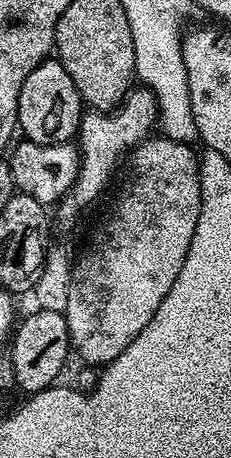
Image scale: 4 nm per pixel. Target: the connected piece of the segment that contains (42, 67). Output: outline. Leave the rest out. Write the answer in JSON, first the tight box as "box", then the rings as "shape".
{"box":[17,58,85,144],"shape":[[[58,58],[42,60],[33,74],[25,78],[25,83],[21,85],[21,98],[17,102],[17,114],[18,131],[38,144],[66,144],[78,133],[85,105],[77,86],[73,86],[73,78],[69,78],[69,70],[61,66]]]}

